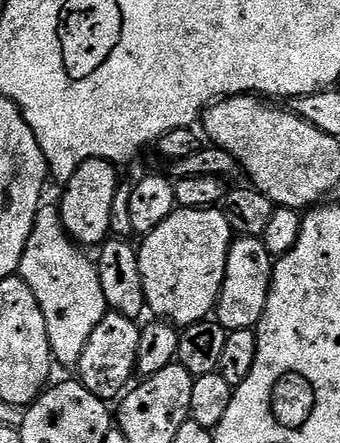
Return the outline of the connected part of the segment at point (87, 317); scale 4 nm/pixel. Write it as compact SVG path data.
M41 204L36 212L34 227L26 250L22 253L17 274L35 295L46 319L47 337L50 339L53 360L60 366L75 368L82 351L89 342L94 328L108 312L108 304L102 292L99 268L73 243L61 223L57 204Z

